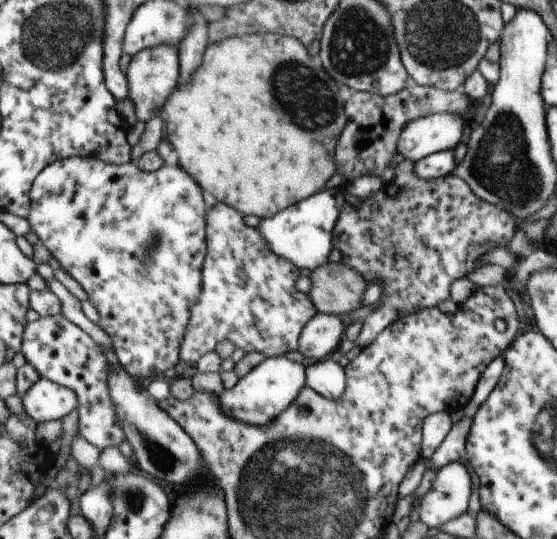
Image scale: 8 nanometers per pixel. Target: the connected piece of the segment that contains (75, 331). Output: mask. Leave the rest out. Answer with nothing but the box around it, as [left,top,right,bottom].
[23,314,127,449]

